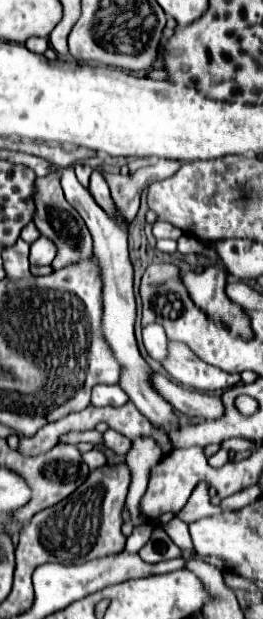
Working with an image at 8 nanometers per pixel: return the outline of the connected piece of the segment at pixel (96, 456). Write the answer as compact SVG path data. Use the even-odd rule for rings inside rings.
M91 450L91 452L85 452L83 454L83 460L89 464L89 468L91 470L95 470L95 468L99 468L99 466L105 466L107 464L107 458L105 458L105 454L101 452L101 450Z

